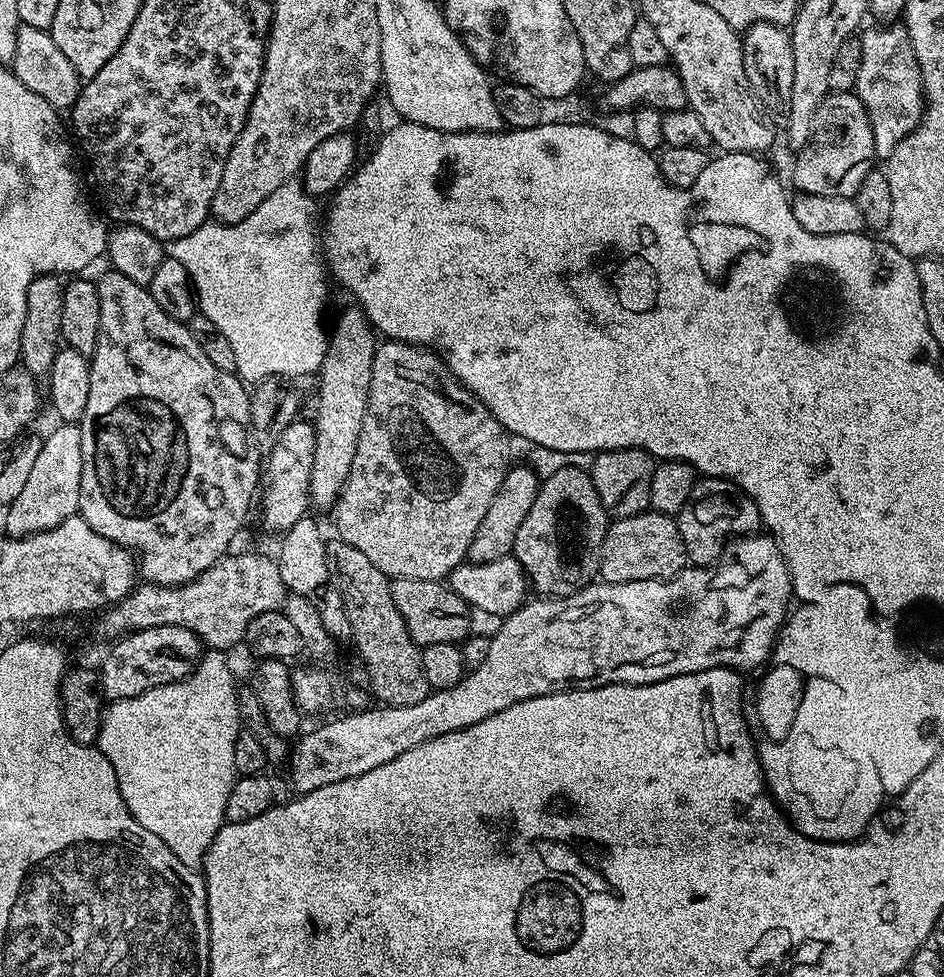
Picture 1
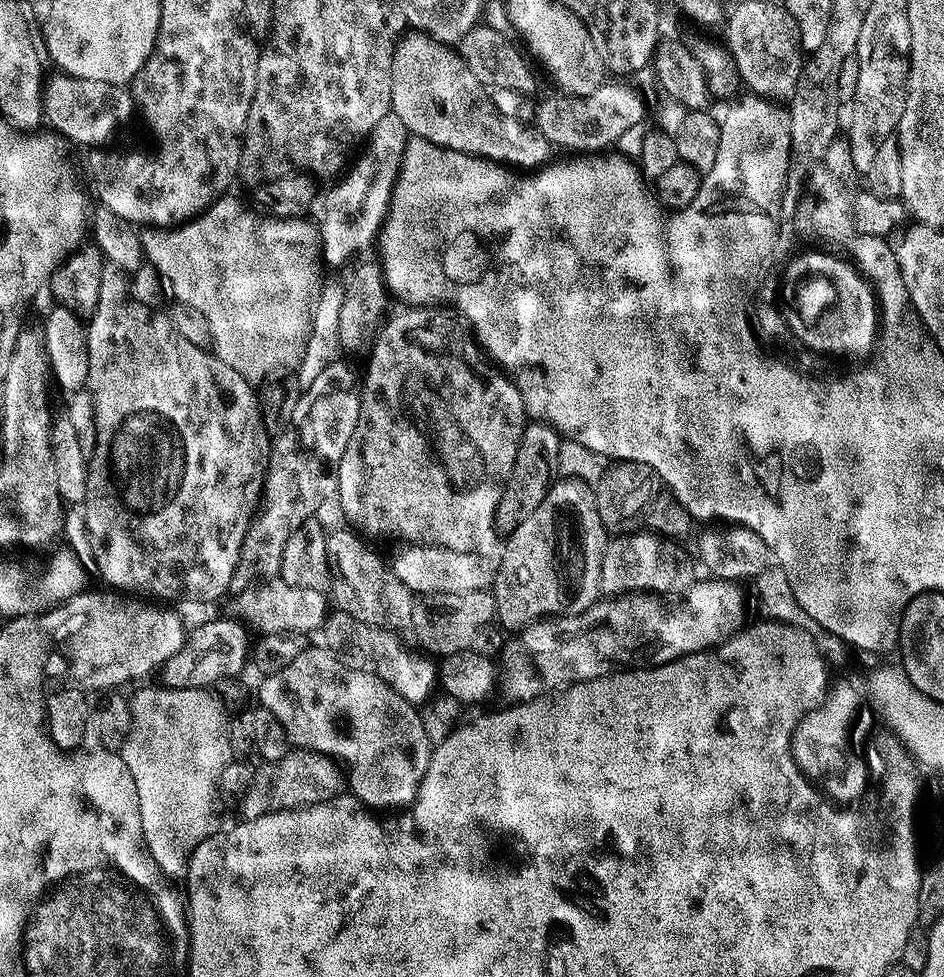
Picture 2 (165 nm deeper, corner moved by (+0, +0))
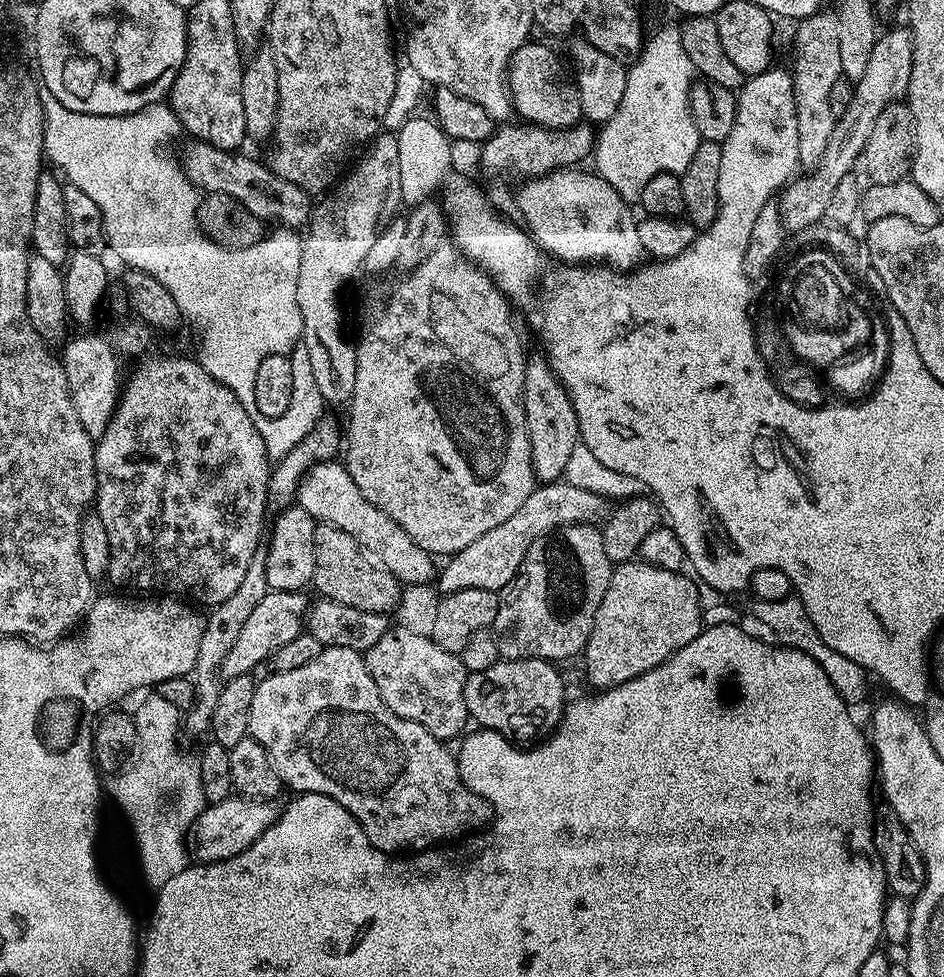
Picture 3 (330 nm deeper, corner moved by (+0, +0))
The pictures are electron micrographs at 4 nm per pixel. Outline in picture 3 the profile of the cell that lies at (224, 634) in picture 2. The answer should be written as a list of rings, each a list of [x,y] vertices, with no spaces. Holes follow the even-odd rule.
[[[269,590],[266,598],[258,602],[258,606],[250,618],[246,618],[246,626],[242,626],[242,634],[238,634],[238,642],[234,650],[224,660],[220,674],[224,680],[247,676],[255,673],[260,663],[267,661],[277,648],[286,646],[286,642],[294,642],[306,628],[306,617],[310,607],[304,592],[273,592]]]

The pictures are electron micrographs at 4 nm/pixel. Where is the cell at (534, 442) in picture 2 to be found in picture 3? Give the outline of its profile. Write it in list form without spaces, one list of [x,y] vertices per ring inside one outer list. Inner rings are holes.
[[[543,355],[527,361],[524,366],[524,409],[526,426],[530,434],[532,469],[537,481],[556,482],[563,477],[566,461],[569,460],[574,446],[581,443],[578,414],[570,402],[568,392],[554,374],[551,364]]]

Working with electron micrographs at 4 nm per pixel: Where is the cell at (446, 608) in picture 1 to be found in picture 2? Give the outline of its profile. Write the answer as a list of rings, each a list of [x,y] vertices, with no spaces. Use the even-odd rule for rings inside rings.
[[[491,591],[470,594],[417,595],[412,602],[411,635],[416,636],[417,642],[421,644],[419,647],[425,653],[436,658],[443,658],[450,654],[468,651],[474,633],[482,626],[493,623],[495,614],[496,598]]]

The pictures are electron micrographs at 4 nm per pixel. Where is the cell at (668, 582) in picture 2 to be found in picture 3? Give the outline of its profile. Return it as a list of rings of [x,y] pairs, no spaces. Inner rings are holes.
[[[639,558],[626,560],[613,567],[606,598],[602,598],[598,614],[594,614],[594,630],[590,630],[590,638],[582,653],[584,676],[596,687],[593,689],[603,690],[622,682],[630,682],[660,664],[665,664],[678,650],[682,650],[682,646],[698,638],[702,631],[702,609],[696,580],[691,575],[684,575],[683,571],[671,572],[650,566]]]

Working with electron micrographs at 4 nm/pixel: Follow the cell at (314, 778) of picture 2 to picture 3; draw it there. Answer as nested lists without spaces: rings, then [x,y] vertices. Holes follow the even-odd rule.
[[[229,798],[208,804],[200,813],[190,833],[190,844],[197,861],[205,864],[222,862],[242,854],[276,821],[278,808],[271,799]]]

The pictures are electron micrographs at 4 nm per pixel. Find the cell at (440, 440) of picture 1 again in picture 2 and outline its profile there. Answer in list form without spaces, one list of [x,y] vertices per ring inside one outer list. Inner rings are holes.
[[[415,306],[405,307],[404,312],[400,312],[397,316],[392,316],[383,321],[382,327],[375,333],[376,345],[372,348],[372,357],[368,360],[368,373],[363,373],[362,376],[362,391],[360,393],[360,417],[358,422],[354,426],[354,434],[350,438],[350,442],[346,446],[346,454],[342,454],[342,462],[338,466],[338,478],[336,479],[336,496],[338,501],[340,500],[340,508],[344,511],[344,516],[349,520],[349,525],[357,524],[361,528],[359,531],[363,533],[365,537],[368,536],[397,536],[398,539],[404,540],[400,542],[419,542],[427,546],[435,546],[437,548],[449,548],[450,550],[458,550],[459,552],[470,552],[477,547],[476,543],[487,534],[488,531],[493,531],[496,522],[496,511],[498,510],[498,502],[502,498],[504,493],[504,487],[506,482],[510,478],[510,474],[514,470],[514,458],[518,458],[518,446],[520,445],[520,439],[524,437],[524,425],[526,423],[526,413],[524,411],[524,403],[522,402],[518,390],[513,386],[511,380],[507,376],[501,374],[499,371],[493,370],[491,367],[480,368],[475,372],[474,369],[468,365],[468,360],[464,357],[464,340],[460,337],[460,332],[455,328],[454,320],[452,318],[453,313],[445,310],[440,306],[433,306],[430,308],[417,308]]]

